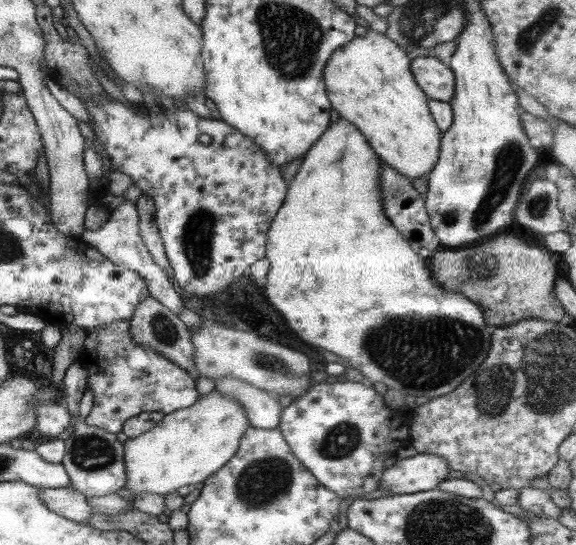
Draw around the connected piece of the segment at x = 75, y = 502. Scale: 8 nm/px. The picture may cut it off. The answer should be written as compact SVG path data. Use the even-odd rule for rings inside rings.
M71 487L43 488L39 496L47 510L77 524L85 524L93 514L86 496Z

